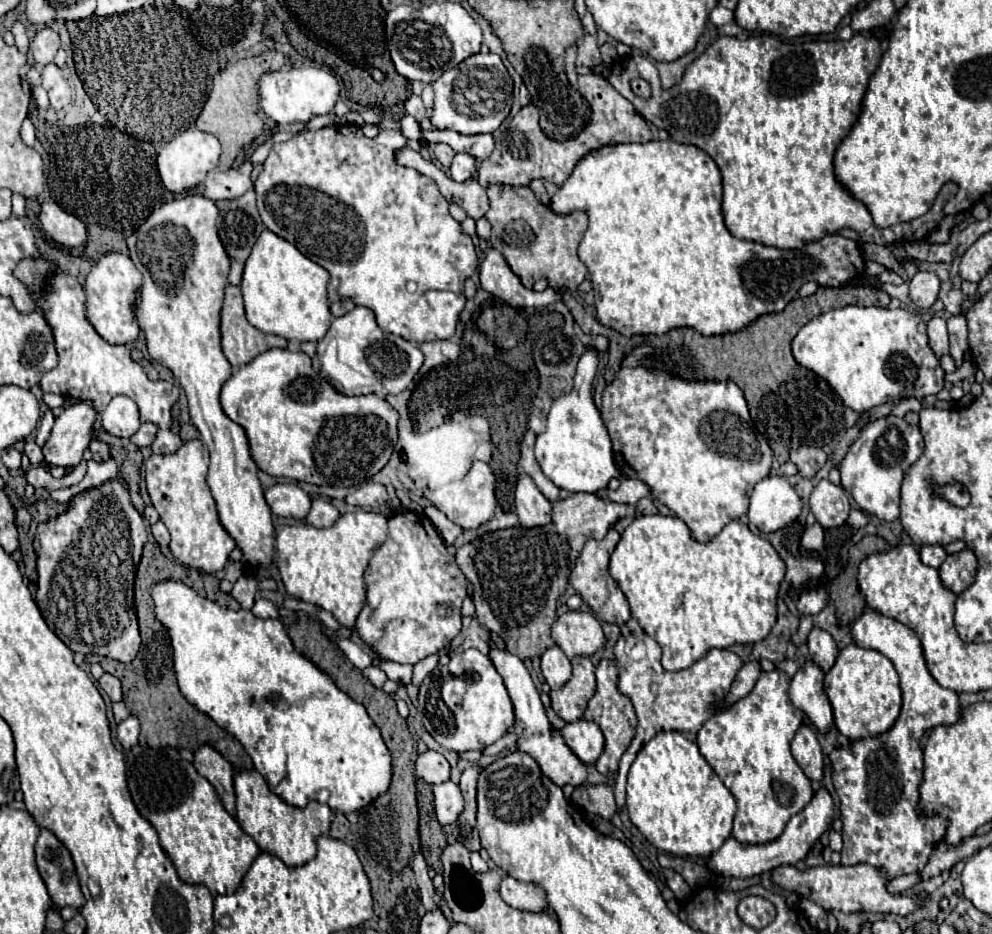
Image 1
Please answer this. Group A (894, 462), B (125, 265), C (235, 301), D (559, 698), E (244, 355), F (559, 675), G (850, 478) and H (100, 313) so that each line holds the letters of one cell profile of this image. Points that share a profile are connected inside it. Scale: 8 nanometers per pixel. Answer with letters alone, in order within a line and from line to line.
A G
B H
C E
D
F

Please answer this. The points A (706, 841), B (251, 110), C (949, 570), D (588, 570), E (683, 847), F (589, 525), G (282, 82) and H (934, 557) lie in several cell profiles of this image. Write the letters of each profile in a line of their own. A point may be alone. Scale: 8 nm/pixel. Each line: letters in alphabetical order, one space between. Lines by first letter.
A E
B
C
D
F
G
H

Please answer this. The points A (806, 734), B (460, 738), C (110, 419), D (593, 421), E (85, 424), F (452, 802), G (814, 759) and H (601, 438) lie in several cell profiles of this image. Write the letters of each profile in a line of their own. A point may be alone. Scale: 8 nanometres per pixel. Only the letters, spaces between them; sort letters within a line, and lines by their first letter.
A G
B
C
D H
E
F

